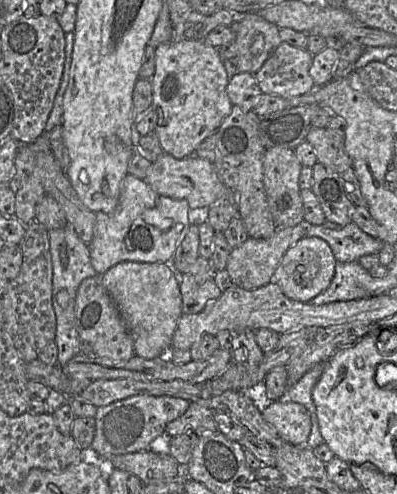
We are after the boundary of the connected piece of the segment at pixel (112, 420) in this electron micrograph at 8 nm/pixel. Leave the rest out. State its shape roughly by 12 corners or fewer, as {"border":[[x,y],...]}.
{"border":[[135,395],[97,407],[99,457],[145,451],[190,401]]}

